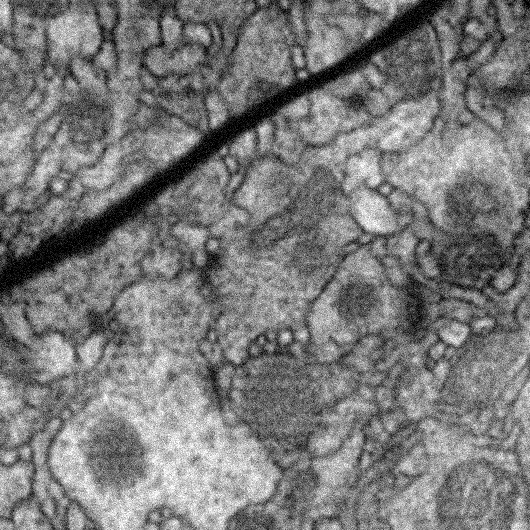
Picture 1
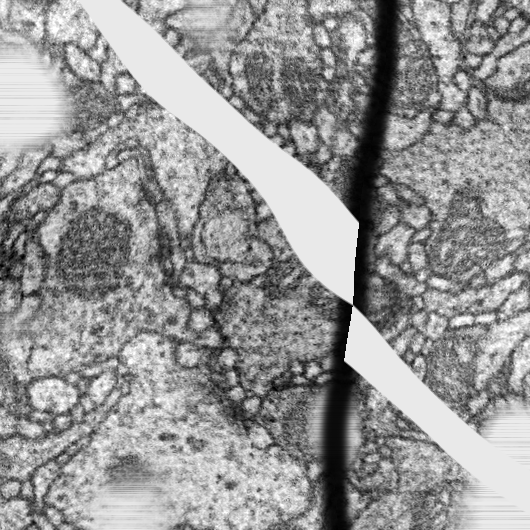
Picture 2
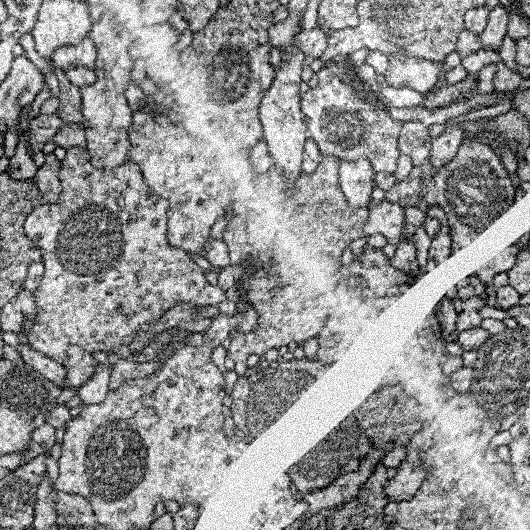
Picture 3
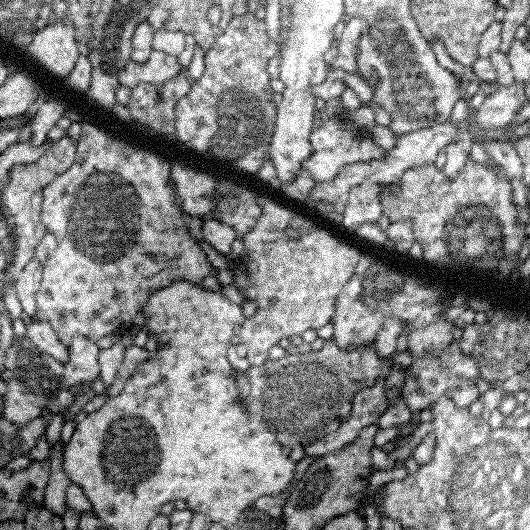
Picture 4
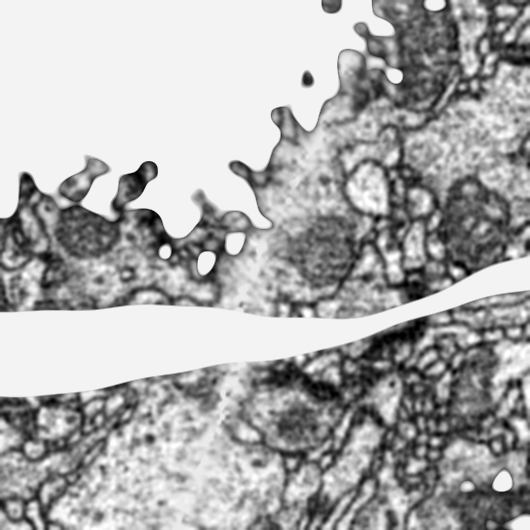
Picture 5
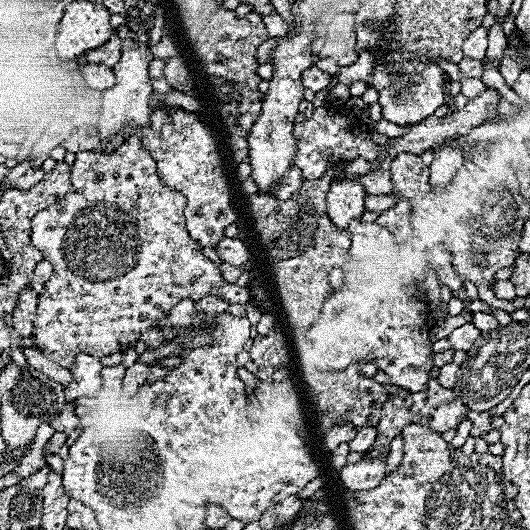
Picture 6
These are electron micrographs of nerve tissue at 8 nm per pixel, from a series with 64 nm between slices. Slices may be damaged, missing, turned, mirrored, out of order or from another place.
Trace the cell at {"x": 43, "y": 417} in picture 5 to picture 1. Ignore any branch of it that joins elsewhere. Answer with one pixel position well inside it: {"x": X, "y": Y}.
{"x": 55, "y": 356}

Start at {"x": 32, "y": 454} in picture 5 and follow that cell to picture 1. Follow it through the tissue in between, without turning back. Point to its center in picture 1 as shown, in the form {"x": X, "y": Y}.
{"x": 36, "y": 396}

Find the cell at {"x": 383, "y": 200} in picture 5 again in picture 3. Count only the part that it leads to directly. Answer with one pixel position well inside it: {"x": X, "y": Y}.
{"x": 387, "y": 218}

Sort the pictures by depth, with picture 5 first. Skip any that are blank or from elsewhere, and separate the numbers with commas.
5, 2, 1, 4, 6, 3

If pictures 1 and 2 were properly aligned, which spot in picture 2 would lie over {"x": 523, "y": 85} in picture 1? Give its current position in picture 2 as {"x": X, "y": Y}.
{"x": 526, "y": 94}

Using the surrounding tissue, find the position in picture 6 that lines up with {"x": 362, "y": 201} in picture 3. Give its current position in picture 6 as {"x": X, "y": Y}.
{"x": 348, "y": 225}

